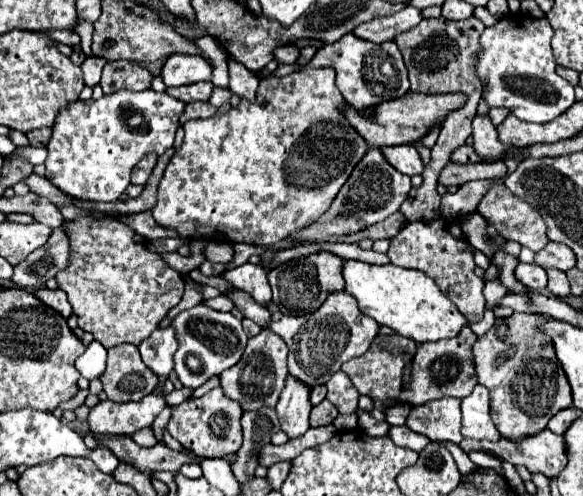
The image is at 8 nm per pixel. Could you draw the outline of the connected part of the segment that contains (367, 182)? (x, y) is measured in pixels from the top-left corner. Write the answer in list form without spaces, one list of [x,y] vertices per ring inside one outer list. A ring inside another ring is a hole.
[[[373,147],[359,161],[359,165],[353,169],[349,181],[341,187],[341,191],[335,197],[335,201],[329,207],[329,211],[325,215],[321,215],[317,223],[313,223],[311,227],[305,227],[305,229],[293,233],[289,239],[295,239],[295,237],[327,239],[327,237],[343,237],[343,235],[349,235],[349,233],[357,233],[357,231],[369,227],[371,223],[383,221],[391,213],[399,211],[401,203],[409,195],[409,189],[411,189],[411,179],[407,175],[399,173],[397,169],[393,169],[385,161],[381,151]]]

